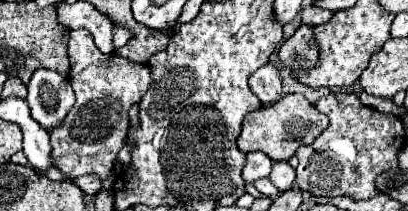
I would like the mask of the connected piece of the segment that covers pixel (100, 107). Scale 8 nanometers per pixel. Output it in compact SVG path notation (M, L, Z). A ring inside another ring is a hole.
M73 30L69 34L69 60L68 79L77 102L69 112L69 118L65 118L57 130L49 132L53 142L53 158L57 158L57 168L67 178L95 174L101 178L103 188L111 190L117 178L113 174L113 166L129 130L127 112L133 104L139 104L147 92L151 72L147 64L131 62L115 52L103 54L87 30Z

